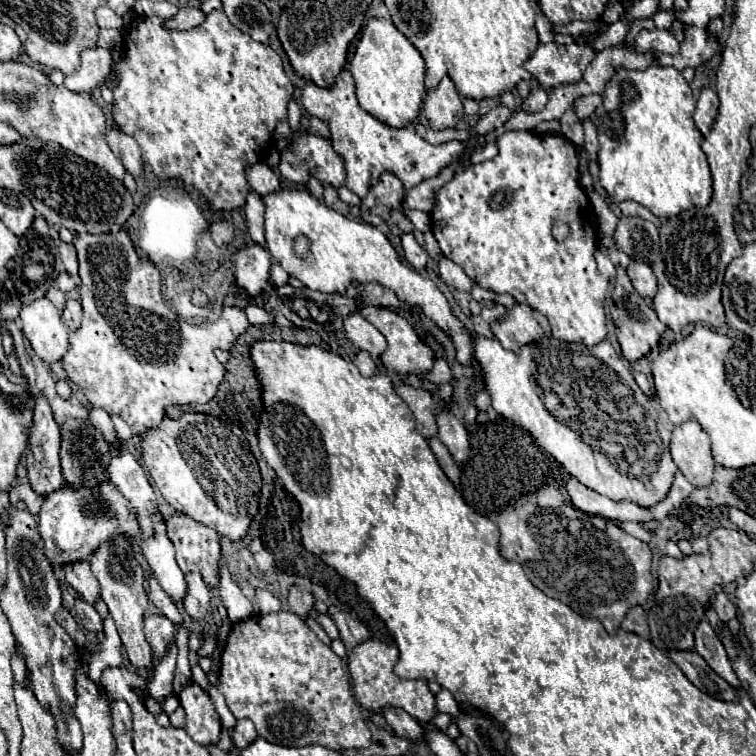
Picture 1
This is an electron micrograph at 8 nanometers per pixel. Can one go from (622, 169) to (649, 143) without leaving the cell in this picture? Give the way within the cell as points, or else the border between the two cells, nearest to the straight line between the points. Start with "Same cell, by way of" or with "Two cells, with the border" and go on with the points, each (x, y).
Same cell, by way of (622, 160)

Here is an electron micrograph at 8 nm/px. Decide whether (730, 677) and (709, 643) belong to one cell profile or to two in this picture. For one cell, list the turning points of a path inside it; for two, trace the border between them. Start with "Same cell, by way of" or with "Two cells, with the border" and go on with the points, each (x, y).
Same cell, by way of (722, 660)

